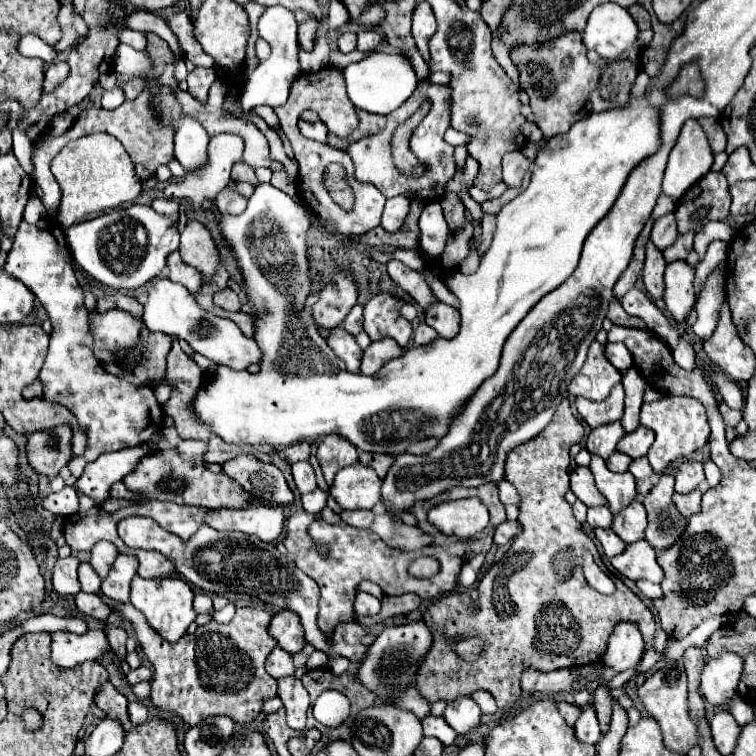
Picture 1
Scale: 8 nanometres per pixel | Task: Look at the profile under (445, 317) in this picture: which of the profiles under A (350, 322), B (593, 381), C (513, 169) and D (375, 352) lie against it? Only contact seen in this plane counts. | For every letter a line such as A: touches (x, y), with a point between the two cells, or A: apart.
A: apart
B: apart
C: apart
D: apart

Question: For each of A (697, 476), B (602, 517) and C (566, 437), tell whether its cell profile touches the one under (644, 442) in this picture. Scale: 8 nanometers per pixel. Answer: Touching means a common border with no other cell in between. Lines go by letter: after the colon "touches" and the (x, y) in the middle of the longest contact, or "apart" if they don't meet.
A: apart
B: apart
C: apart

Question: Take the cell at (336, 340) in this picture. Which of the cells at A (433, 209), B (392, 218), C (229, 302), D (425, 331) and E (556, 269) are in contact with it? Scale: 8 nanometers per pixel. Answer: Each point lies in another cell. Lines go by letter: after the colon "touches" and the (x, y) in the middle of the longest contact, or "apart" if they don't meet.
A: apart
B: apart
C: apart
D: apart
E: touches (338, 357)

